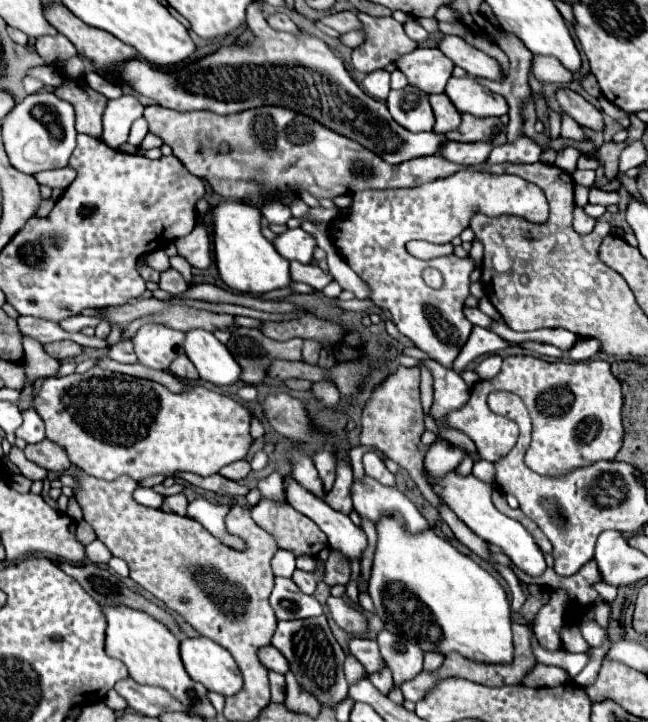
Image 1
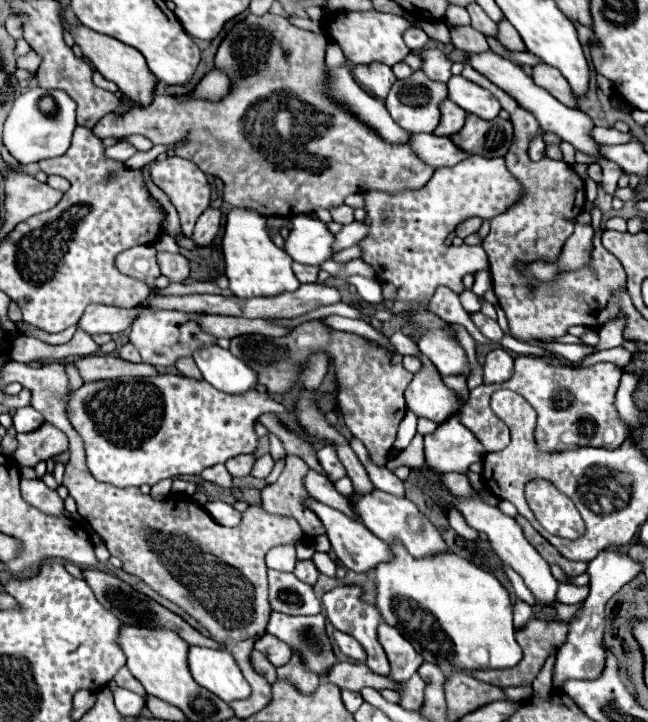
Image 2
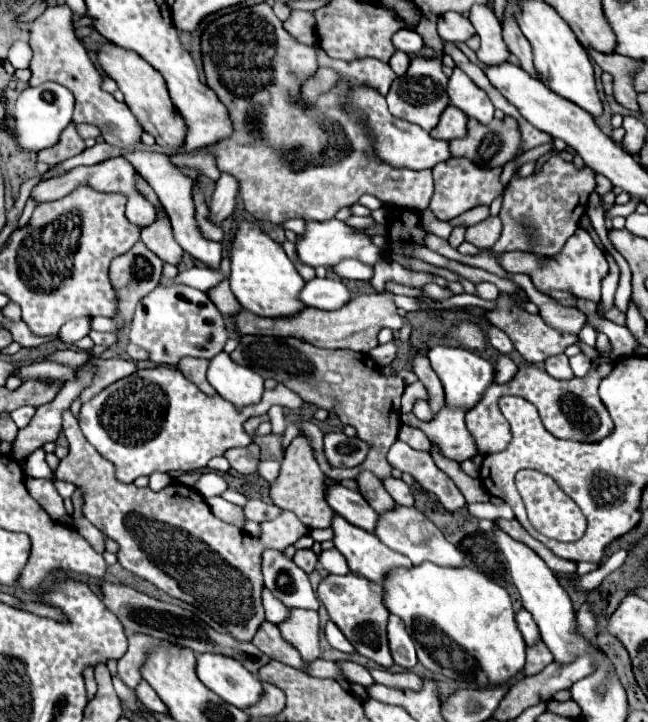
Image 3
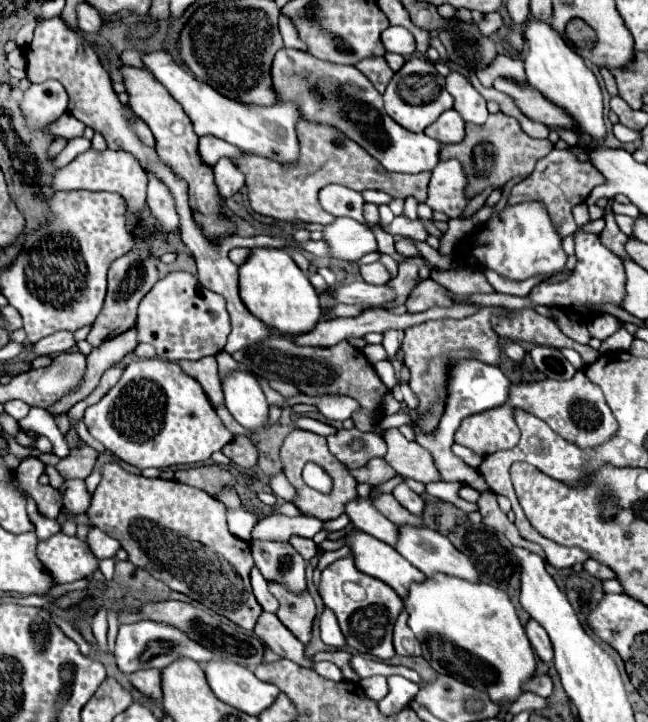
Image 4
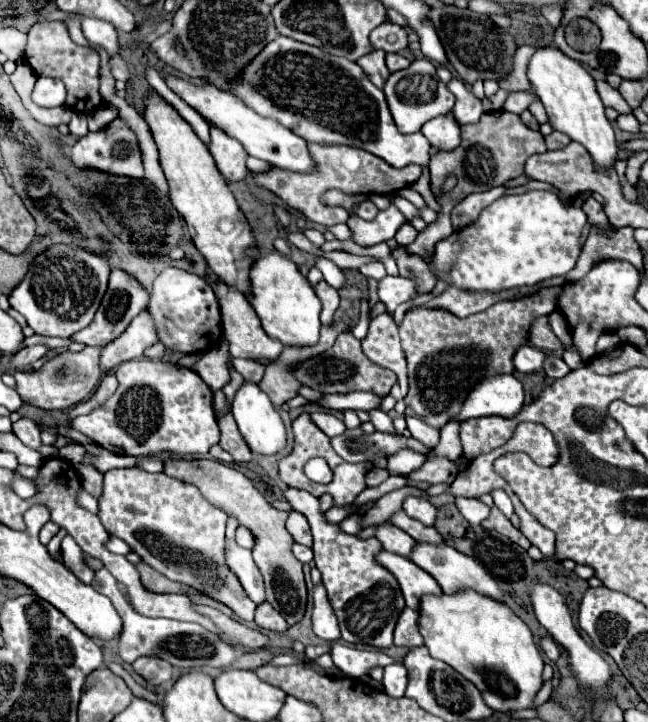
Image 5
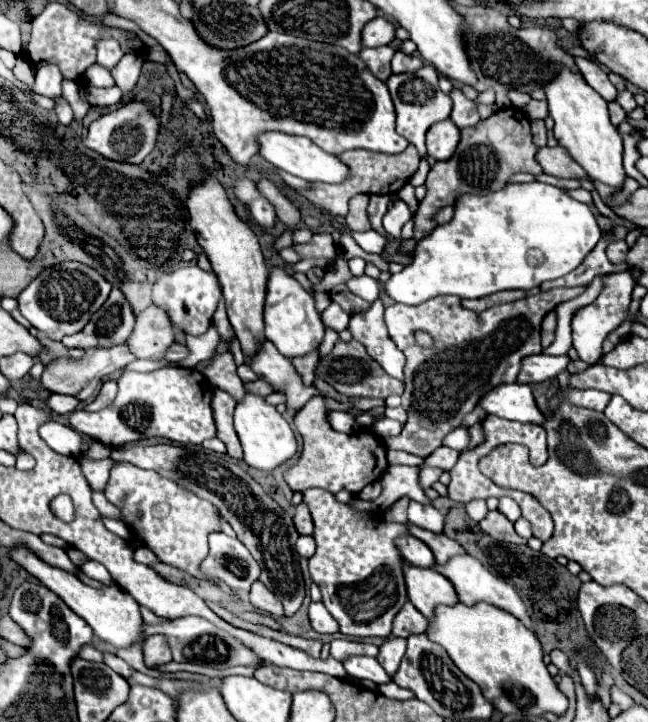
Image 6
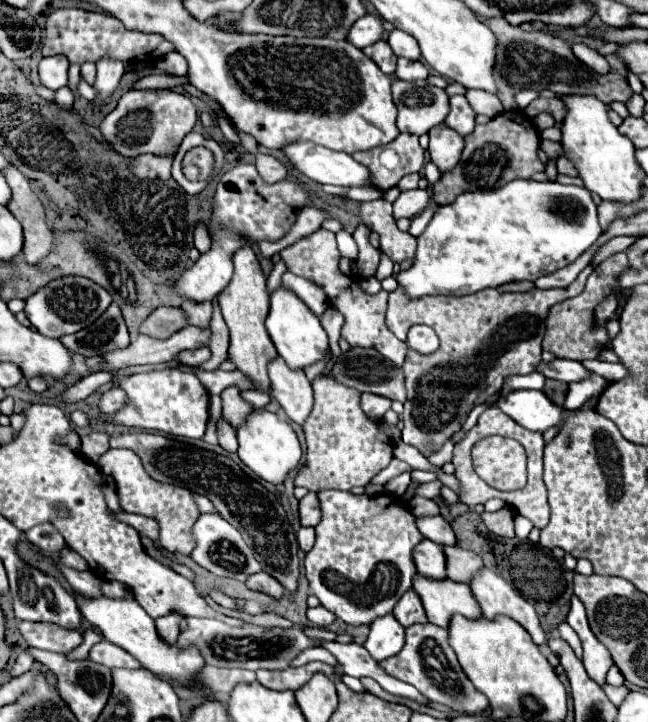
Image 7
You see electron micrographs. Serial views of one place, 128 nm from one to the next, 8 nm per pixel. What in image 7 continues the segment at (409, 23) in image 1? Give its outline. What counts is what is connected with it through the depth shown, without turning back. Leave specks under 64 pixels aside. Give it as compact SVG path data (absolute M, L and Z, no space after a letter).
M366 14L362 16L348 32L348 42L352 42L356 48L366 48L368 44L374 44L376 40L382 40L384 26L378 16Z

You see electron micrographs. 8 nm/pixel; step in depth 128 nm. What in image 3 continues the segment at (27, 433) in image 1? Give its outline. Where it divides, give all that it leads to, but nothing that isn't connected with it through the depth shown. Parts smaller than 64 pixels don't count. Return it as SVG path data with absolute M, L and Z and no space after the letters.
M22 406L22 408L14 410L10 416L12 416L12 420L16 422L18 428L24 428L24 426L28 426L28 422L32 420L34 414L36 414L36 408L32 408L32 406Z

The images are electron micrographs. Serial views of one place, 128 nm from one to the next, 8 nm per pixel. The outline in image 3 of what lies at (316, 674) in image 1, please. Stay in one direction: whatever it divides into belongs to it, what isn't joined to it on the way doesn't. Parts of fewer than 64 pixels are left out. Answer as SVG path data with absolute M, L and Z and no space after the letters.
M264 590L264 594L262 594L262 602L264 602L264 610L266 610L266 620L270 624L280 626L284 620L288 620L290 610L280 600L276 600L268 590Z

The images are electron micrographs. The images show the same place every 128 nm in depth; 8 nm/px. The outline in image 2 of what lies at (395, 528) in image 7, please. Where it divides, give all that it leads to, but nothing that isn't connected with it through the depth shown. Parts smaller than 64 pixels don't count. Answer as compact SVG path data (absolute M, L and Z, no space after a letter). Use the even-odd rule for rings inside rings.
M264 454L264 456L256 458L256 464L254 464L254 468L252 468L252 476L256 476L256 478L266 478L266 476L272 472L272 468L274 468L272 456L270 456L270 454ZM338 586L330 592L324 594L322 598L322 604L326 608L326 614L328 614L328 620L332 622L332 626L340 632L346 632L350 636L354 636L362 646L364 650L368 652L368 668L374 672L374 674L380 674L380 676L388 676L390 674L390 664L388 664L388 658L386 658L386 652L382 650L380 642L378 642L378 636L376 636L376 628L380 624L380 612L366 604L362 598L360 598L362 590L358 586Z

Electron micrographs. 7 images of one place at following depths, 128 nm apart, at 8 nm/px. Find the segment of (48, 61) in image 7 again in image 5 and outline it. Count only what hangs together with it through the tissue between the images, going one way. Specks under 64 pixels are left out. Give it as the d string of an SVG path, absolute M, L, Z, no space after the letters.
M38 78L34 92L32 92L32 100L42 106L42 108L56 108L56 106L64 106L66 100L66 88L62 84L62 80L56 78Z

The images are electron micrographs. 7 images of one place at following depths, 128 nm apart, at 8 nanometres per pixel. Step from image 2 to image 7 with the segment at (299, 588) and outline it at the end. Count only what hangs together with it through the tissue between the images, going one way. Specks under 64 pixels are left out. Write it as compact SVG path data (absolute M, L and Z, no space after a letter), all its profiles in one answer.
M300 528L298 530L298 542L300 542L300 548L304 552L312 550L312 544L314 544L314 528Z

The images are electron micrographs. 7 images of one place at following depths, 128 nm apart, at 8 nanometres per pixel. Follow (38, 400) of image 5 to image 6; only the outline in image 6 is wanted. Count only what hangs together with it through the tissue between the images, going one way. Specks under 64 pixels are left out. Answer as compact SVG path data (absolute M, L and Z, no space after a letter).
M126 344L112 346L112 348L88 348L80 360L74 360L74 358L52 360L44 368L44 374L40 378L40 386L52 394L66 394L66 396L78 398L80 402L86 402L96 392L96 388L102 384L104 376L128 366L130 362L134 362L134 354L126 348Z

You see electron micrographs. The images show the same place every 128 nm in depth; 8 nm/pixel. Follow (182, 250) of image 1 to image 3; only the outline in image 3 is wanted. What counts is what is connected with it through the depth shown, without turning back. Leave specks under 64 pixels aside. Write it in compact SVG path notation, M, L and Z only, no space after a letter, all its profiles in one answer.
M222 174L220 180L216 182L216 190L214 196L208 204L208 216L214 224L222 224L234 210L234 200L238 196L238 184L232 176Z

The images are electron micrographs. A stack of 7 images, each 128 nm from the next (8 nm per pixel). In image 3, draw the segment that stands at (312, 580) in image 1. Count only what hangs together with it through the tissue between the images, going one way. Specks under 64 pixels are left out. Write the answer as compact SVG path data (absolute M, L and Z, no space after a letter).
M298 550L296 556L294 556L294 562L300 564L300 568L302 568L306 574L310 574L310 572L314 572L318 558L316 558L316 554L314 554L312 550Z

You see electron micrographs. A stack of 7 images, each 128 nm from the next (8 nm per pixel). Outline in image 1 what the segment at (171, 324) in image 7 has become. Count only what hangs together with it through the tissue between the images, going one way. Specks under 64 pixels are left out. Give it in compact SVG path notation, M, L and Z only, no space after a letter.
M42 440L38 444L28 444L24 448L24 454L30 462L34 462L46 470L52 470L52 472L64 472L72 466L66 452L50 440Z

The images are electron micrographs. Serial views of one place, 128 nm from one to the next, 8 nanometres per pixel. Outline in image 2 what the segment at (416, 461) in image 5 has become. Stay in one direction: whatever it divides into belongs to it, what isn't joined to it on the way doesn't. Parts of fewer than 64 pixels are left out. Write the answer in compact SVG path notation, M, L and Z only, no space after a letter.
M452 508L452 510L448 512L448 522L450 522L450 526L456 530L456 534L460 534L462 538L472 540L472 542L478 542L478 540L480 540L478 532L466 524L466 520L462 518L462 514L460 514L456 508Z

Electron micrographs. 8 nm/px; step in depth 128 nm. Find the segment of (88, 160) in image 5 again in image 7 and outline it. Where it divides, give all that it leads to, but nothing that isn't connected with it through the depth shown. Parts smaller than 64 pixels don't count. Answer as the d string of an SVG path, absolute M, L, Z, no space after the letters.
M130 90L120 98L118 106L104 116L98 130L102 132L104 140L126 158L140 154L168 154L180 146L188 132L192 132L196 118L192 100L182 94L170 90Z

